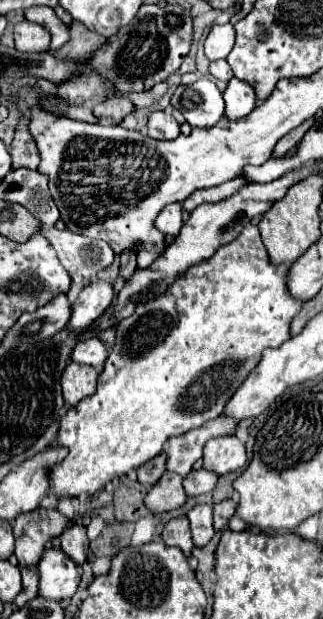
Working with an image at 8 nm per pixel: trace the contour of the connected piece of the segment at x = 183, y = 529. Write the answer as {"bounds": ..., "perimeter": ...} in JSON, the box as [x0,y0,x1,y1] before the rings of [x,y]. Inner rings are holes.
{"bounds":[162,518,192,556],"perimeter":[[[174,518],[166,524],[164,532],[162,532],[162,540],[166,546],[176,546],[180,548],[186,556],[192,554],[192,534],[190,534],[190,524],[188,518]]]}

